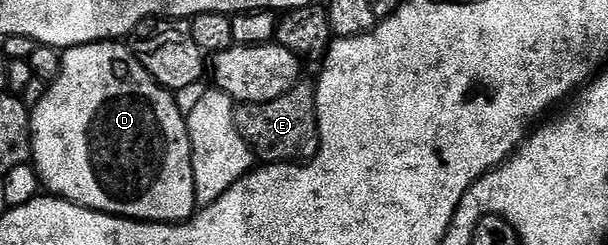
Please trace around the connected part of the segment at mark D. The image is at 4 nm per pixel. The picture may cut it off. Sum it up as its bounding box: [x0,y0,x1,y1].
[30,41,197,225]

